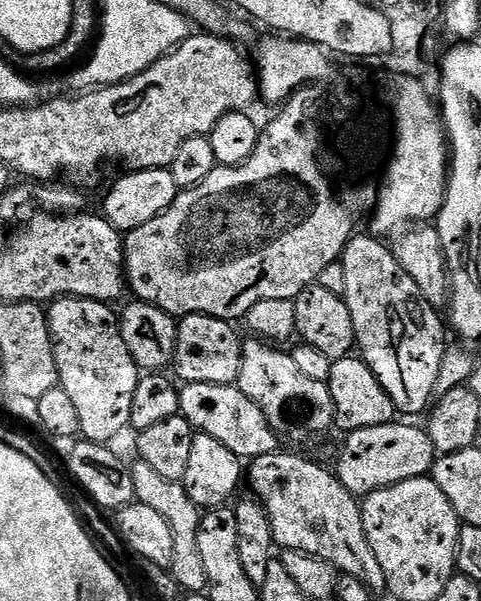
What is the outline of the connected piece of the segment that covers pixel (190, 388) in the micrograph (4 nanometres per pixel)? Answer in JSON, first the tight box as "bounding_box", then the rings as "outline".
{"bounding_box":[179,383,279,459],"outline":[[[185,383],[179,389],[180,416],[191,423],[191,427],[203,435],[211,435],[227,447],[239,459],[262,457],[278,448],[279,438],[270,429],[265,416],[251,399],[237,389],[236,384],[216,385],[215,383]]]}

